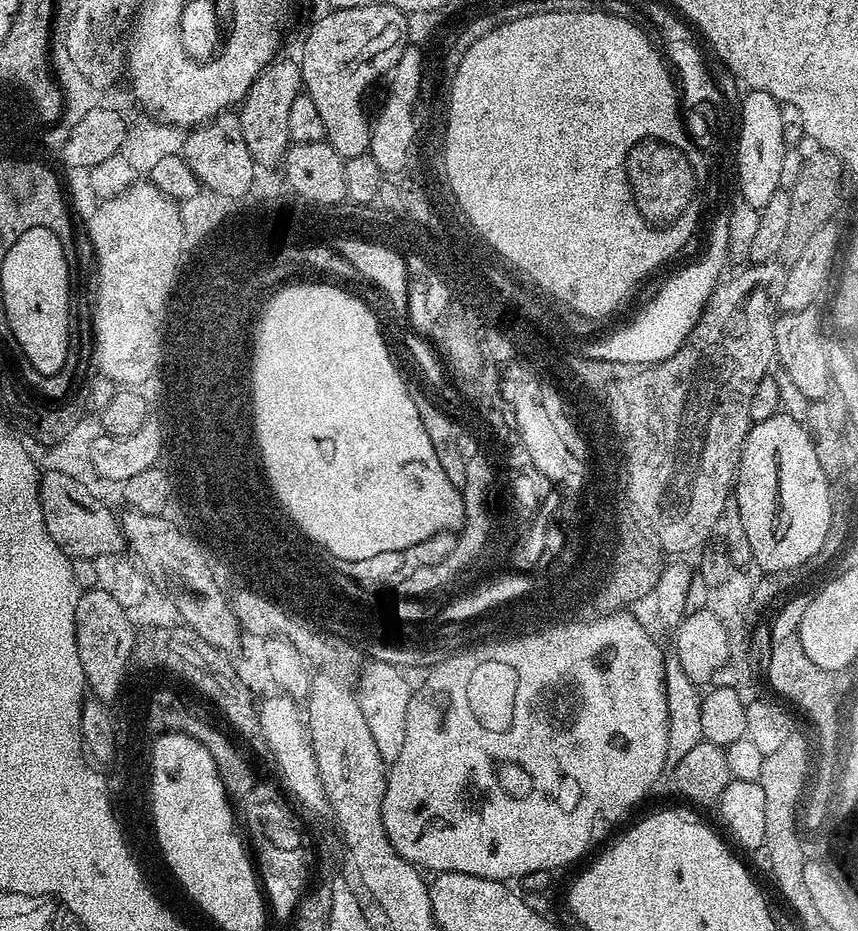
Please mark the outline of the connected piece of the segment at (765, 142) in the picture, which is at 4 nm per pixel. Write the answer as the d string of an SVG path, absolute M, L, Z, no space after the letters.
M765 92L743 93L738 107L744 111L744 132L740 146L740 172L743 172L743 188L752 204L770 202L776 192L781 191L782 160L786 145L782 136L780 101Z

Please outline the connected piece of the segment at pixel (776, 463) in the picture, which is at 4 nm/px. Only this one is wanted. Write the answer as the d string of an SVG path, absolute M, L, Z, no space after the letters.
M777 414L765 421L753 423L746 434L740 461L736 467L734 506L740 515L742 539L749 543L755 567L769 572L788 572L812 560L824 548L831 526L831 486L823 472L809 429L804 429L799 419L787 414Z

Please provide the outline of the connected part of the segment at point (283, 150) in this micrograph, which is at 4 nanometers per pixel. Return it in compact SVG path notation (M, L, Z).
M277 58L255 80L244 99L238 105L238 115L242 135L253 155L257 169L272 170L283 165L285 156L292 144L290 138L290 110L294 98L302 95L304 79L300 73L300 65L295 59Z

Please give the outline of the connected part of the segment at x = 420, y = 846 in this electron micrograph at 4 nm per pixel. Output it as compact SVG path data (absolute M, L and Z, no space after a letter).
M616 616L616 620L600 620L600 624L590 624L588 621L577 628L555 628L551 634L531 637L527 642L520 644L504 644L503 650L485 650L483 652L472 652L472 656L465 650L458 651L457 656L449 655L439 664L433 664L428 668L428 677L413 691L409 700L409 710L406 712L406 740L402 746L402 752L398 754L395 761L388 768L388 785L386 794L382 798L382 822L386 826L386 834L394 846L394 850L402 858L406 858L410 863L415 864L421 870L429 868L432 874L441 872L461 872L462 874L474 874L478 878L487 880L503 880L505 882L516 882L526 874L535 871L552 872L556 868L564 868L567 864L572 864L575 860L580 860L588 852L588 847L595 840L600 840L652 787L656 784L656 779L660 775L665 775L668 764L668 751L666 750L666 734L668 733L668 711L666 710L666 686L664 685L664 662L665 653L660 653L660 648L656 645L654 636L644 636L628 616Z

